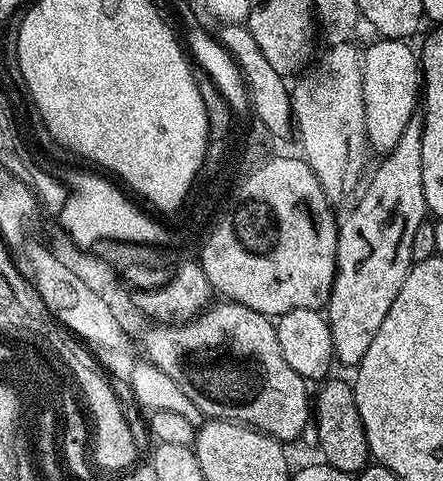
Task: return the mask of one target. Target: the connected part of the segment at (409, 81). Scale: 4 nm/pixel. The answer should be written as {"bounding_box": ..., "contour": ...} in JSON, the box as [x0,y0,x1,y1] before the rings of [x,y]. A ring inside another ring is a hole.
{"bounding_box":[362,38,422,154],"contour":[[[376,38],[376,41],[362,52],[362,90],[368,142],[375,151],[377,148],[380,154],[390,153],[392,147],[399,142],[422,96],[422,69],[417,49],[412,49],[410,45],[408,40]]]}

